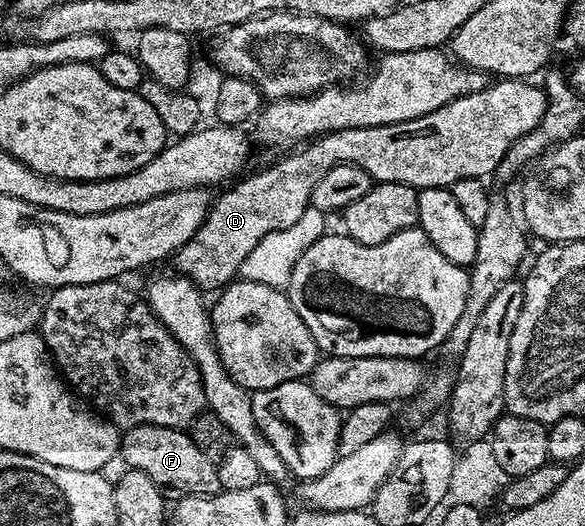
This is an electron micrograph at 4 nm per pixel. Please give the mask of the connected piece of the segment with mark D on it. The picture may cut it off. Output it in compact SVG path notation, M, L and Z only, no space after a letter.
M506 78L494 83L494 86L493 83L487 84L479 92L471 92L467 96L451 100L443 108L435 108L435 112L419 116L415 120L371 128L331 130L302 145L298 154L289 154L258 174L246 173L237 180L242 182L234 181L228 187L230 190L226 194L221 194L218 198L216 195L195 236L191 236L191 240L187 240L187 244L183 244L183 248L177 250L176 273L190 278L205 292L217 292L228 286L238 275L251 248L255 248L255 244L259 244L263 236L279 232L283 228L291 228L291 224L295 224L295 220L299 220L299 216L303 216L303 212L309 207L311 188L315 188L315 184L319 184L319 180L323 180L323 176L339 164L355 164L363 168L372 176L374 183L407 184L416 191L440 186L452 188L455 180L464 178L488 179L488 174L500 167L503 156L507 156L511 144L515 144L515 140L519 140L539 125L546 103L544 89L540 85L532 86L532 81Z

